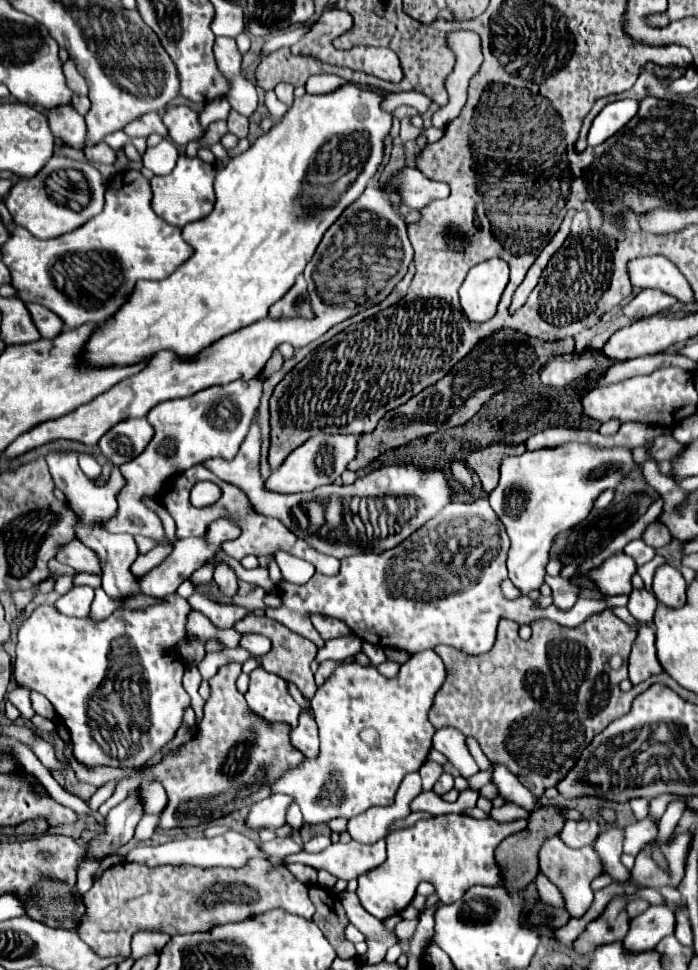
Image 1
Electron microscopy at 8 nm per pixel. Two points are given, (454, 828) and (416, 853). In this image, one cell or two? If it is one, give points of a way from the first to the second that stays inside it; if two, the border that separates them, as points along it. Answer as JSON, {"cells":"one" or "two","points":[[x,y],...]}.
{"cells":"one","points":[[424,850]]}

